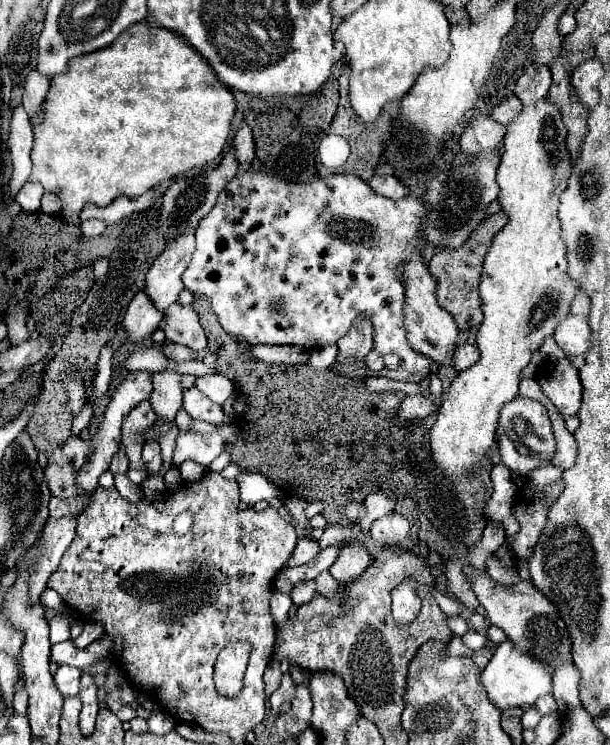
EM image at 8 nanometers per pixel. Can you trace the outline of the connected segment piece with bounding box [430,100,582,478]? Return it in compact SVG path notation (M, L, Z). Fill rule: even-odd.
M548 100L538 102L538 106L524 106L522 114L506 128L508 130L502 148L502 160L498 166L498 202L506 212L508 222L494 236L492 246L484 258L484 270L480 280L484 320L476 336L476 346L480 348L480 362L456 376L456 380L442 398L438 420L430 428L432 458L436 466L450 478L464 478L486 456L486 448L490 448L496 438L500 408L518 396L520 370L530 362L532 354L540 348L540 342L544 342L546 336L552 336L558 322L570 314L570 304L574 296L582 290L580 284L574 282L566 272L566 244L558 218L560 194L562 190L566 190L566 182L574 166L566 148L568 132L562 124L558 106L550 104Z

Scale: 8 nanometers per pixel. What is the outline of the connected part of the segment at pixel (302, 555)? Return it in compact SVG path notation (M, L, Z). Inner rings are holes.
M300 538L292 556L290 556L290 560L284 566L302 566L302 564L314 560L318 556L318 552L320 552L320 544L316 540Z

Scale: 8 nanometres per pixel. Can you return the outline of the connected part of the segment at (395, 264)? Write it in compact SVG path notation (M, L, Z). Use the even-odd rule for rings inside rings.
M258 170L258 172L244 172L236 176L218 196L216 206L210 210L210 214L206 214L196 230L196 250L192 256L190 266L186 268L186 274L182 276L184 286L190 292L198 292L204 294L210 300L210 306L214 310L214 314L218 316L222 328L236 336L242 338L250 344L290 344L290 346L300 346L306 350L316 350L316 348L324 348L330 344L336 344L352 326L352 322L364 314L374 328L374 350L380 352L380 356L384 358L384 364L388 370L406 370L414 376L430 376L430 366L434 364L432 358L412 350L408 346L406 340L406 330L404 330L404 304L406 304L406 290L404 284L400 282L398 270L402 264L406 264L412 254L420 254L424 242L420 240L420 226L422 226L422 212L424 212L424 204L420 198L416 196L406 196L402 200L390 200L384 198L380 194L376 194L362 178L354 176L354 174L332 174L328 178L314 178L312 184L308 182L284 182L278 178L272 178L270 174Z

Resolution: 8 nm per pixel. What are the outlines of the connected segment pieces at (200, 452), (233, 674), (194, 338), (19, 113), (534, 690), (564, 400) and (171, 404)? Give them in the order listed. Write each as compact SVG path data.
M220 426L212 434L198 432L180 432L174 450L174 464L182 464L188 458L194 458L202 466L208 466L222 452L222 444L226 442L224 434L232 426Z
M234 642L226 646L216 660L214 682L216 690L222 696L234 696L242 690L242 678L246 672L246 662L249 660L251 646L248 642Z
M174 304L170 310L164 312L166 316L166 340L190 346L192 350L204 350L208 346L206 334L198 322L198 314L192 310L192 306Z
M24 106L14 108L14 116L10 122L10 158L12 158L12 178L10 178L10 194L12 198L16 192L24 186L24 182L30 176L32 162L30 162L30 152L34 144L34 132L32 132L32 122L24 110Z
M506 640L496 648L492 660L482 670L482 686L486 688L490 702L502 711L510 707L533 706L538 698L552 692L552 674L542 666L542 662L522 654L510 640Z
M570 358L542 362L534 378L544 396L558 408L558 412L562 412L564 418L578 412L582 402L582 384L578 378L578 368L572 366Z
M160 370L152 374L152 394L150 404L158 418L174 420L176 412L182 408L182 374L178 370Z

